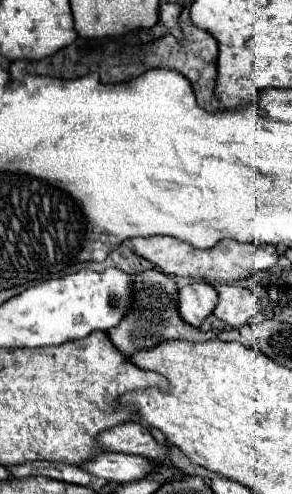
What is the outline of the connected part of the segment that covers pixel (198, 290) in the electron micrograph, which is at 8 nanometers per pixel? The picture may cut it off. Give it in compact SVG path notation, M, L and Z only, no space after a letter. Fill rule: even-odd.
M192 283L192 285L186 285L180 289L180 317L198 327L216 307L218 303L218 293L216 289L210 285L210 283Z

